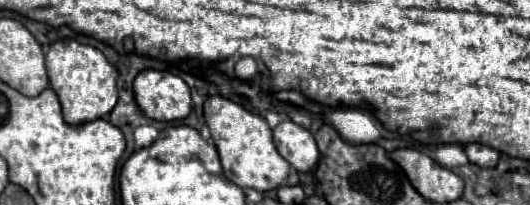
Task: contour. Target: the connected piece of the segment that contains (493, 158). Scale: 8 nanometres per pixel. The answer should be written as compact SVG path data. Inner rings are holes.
M479 143L467 145L465 153L467 153L471 163L481 165L481 167L497 167L497 163L499 163L499 153L491 147L485 147L485 145L479 145Z

